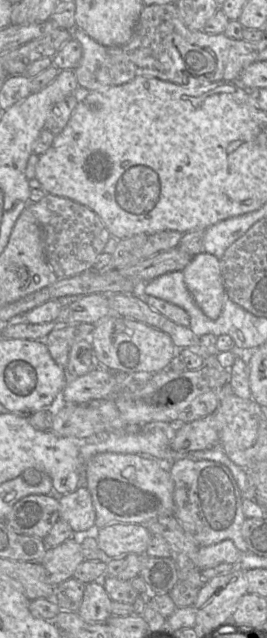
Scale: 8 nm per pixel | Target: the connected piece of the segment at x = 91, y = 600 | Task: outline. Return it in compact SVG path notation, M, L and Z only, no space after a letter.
M102 580L85 584L79 616L87 622L106 622L111 616L112 599L104 589Z

